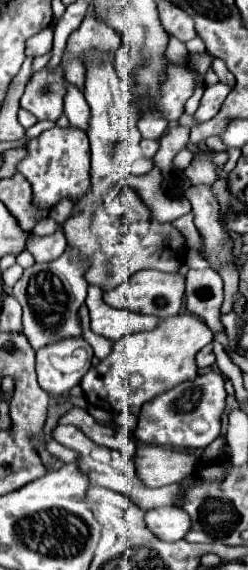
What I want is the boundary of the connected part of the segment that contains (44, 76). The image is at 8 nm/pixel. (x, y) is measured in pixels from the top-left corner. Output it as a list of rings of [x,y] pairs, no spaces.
[[[57,67],[55,73],[49,73],[47,69],[35,73],[29,79],[25,93],[21,97],[23,109],[31,111],[39,121],[59,119],[63,115],[63,95],[65,95],[63,81],[65,77],[61,67]]]

